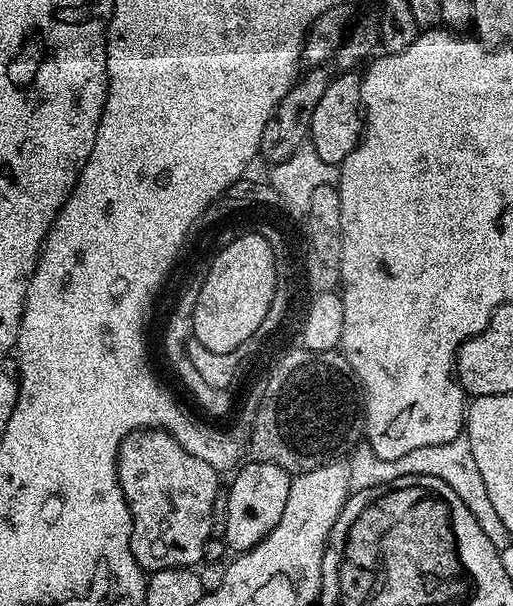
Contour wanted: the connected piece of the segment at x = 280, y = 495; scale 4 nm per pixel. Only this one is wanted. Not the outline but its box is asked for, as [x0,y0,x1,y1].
[224,461,292,553]

